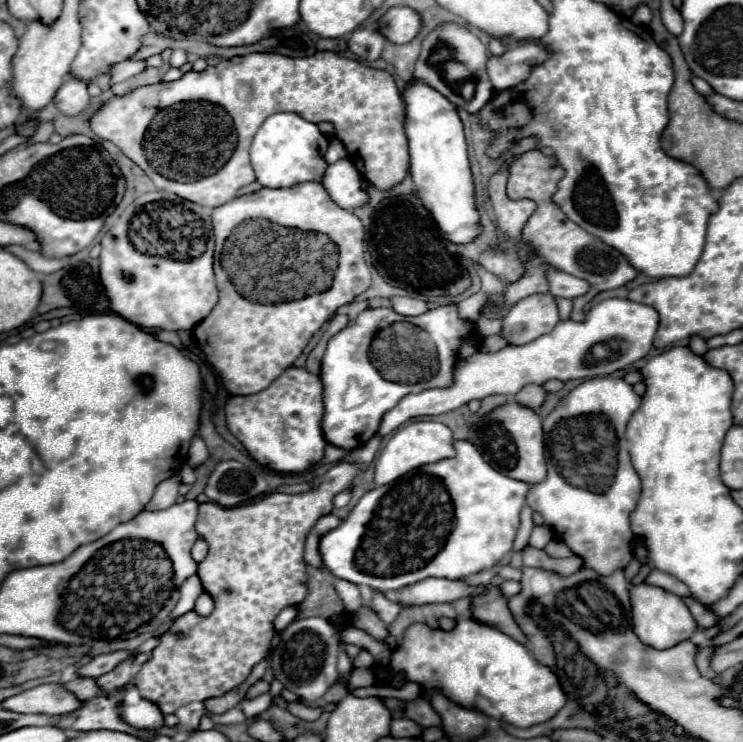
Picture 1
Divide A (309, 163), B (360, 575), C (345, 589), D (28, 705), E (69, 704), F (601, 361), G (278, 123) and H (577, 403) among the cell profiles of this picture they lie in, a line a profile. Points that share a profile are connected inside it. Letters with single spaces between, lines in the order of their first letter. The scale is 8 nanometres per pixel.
A G
B
C
D E
F
H

